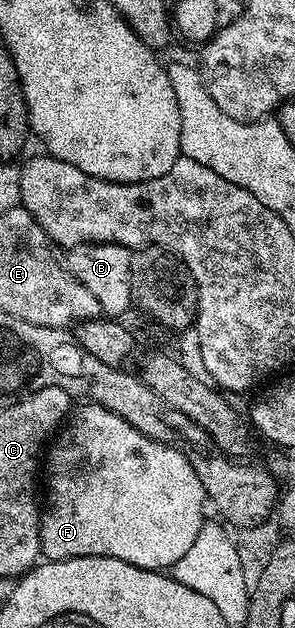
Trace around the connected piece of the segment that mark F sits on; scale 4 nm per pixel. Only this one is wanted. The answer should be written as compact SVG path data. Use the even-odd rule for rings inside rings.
M86 401L81 406L82 408L79 411L77 408L69 416L68 425L63 426L57 432L56 438L49 444L44 455L44 487L46 483L47 489L50 490L50 508L47 511L45 508L40 515L42 555L50 561L75 559L76 557L88 557L89 555L116 557L120 561L128 561L128 565L136 565L142 568L143 571L162 571L163 569L173 568L174 563L180 561L180 557L184 557L184 553L188 553L192 541L196 541L196 533L200 533L204 522L202 510L208 507L206 490L204 485L200 485L200 477L196 477L196 469L192 469L188 457L184 457L184 453L178 448L169 447L166 443L157 443L154 439L149 439L144 433L140 433L140 429L128 425L128 421L124 421L124 417L104 409L98 403Z

